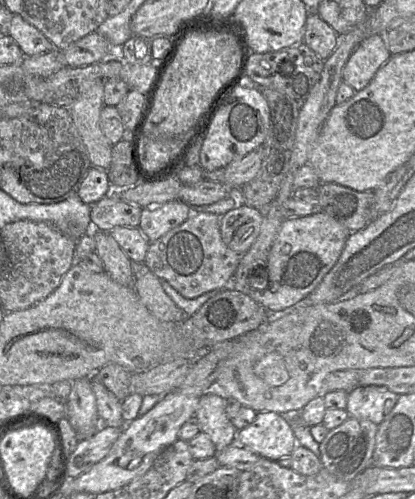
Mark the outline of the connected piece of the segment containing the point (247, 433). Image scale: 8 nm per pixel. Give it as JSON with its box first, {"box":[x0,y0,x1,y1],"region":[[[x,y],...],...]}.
{"box":[236,412,298,461],"region":[[[258,412],[248,427],[238,430],[236,444],[272,461],[290,457],[298,445],[291,423],[276,412]]]}

